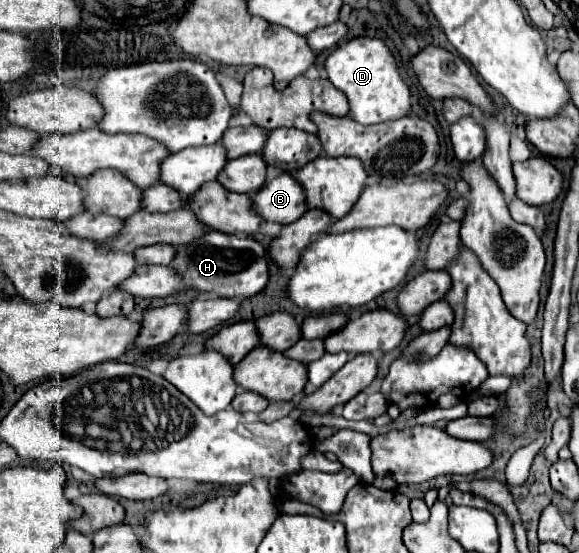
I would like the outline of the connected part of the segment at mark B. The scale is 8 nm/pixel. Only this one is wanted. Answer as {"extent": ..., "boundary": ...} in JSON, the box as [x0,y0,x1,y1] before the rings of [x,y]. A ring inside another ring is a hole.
{"extent":[251,173,307,225],"boundary":[[[279,173],[269,179],[257,193],[251,195],[255,211],[271,223],[289,225],[307,211],[307,197],[301,183],[289,173]]]}

